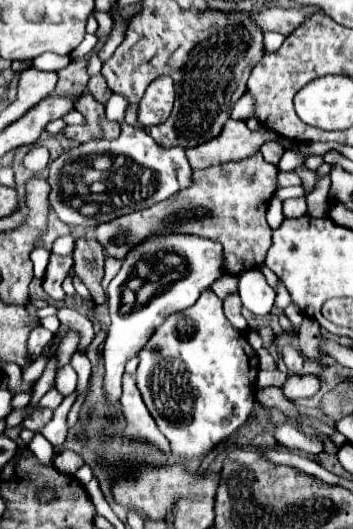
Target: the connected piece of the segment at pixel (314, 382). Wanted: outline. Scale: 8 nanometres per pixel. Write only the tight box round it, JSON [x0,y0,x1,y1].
[284,374,320,400]

